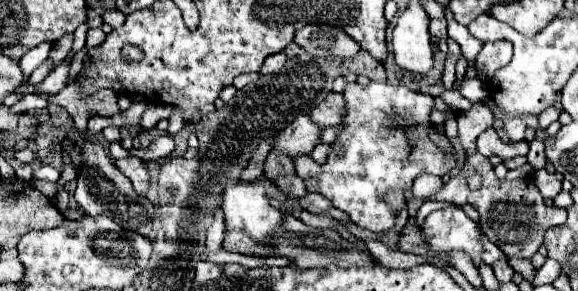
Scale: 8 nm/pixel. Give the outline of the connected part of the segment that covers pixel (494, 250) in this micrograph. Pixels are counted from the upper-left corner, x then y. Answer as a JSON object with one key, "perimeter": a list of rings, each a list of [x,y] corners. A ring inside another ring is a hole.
{"perimeter":[[[482,237],[482,243],[484,243],[484,253],[482,253],[482,259],[484,259],[484,263],[486,265],[494,265],[494,263],[498,263],[498,261],[506,261],[506,255],[494,245],[494,243],[490,243],[486,237]]]}

